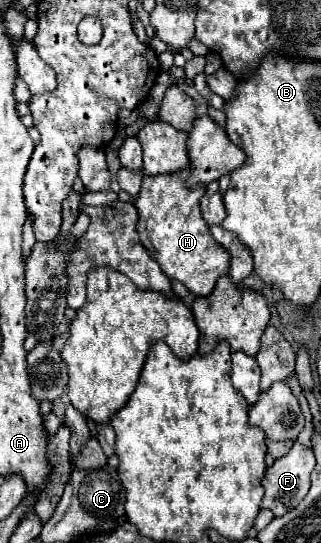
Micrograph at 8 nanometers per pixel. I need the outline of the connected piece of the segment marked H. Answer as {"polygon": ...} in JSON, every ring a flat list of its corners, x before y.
{"polygon":[[189,168,175,174,143,176,141,192,135,200,139,212,137,232,149,256,159,262,169,278,183,282,195,296,209,296,215,282,229,272,229,252,209,236,209,226,199,212,199,200,205,194,205,186,197,184,197,188,187,188,187,178]]}

